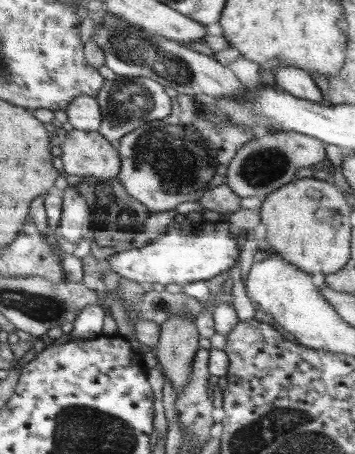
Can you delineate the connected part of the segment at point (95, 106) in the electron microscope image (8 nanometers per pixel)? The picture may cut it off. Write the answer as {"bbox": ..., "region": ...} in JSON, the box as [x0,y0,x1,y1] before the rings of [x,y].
{"bbox":[66,96,102,131],"region":[[[77,96],[66,108],[68,122],[76,130],[98,131],[102,123],[101,105],[95,97]]]}

